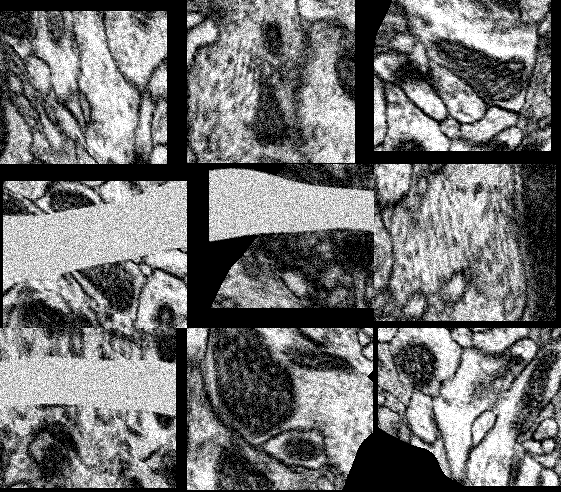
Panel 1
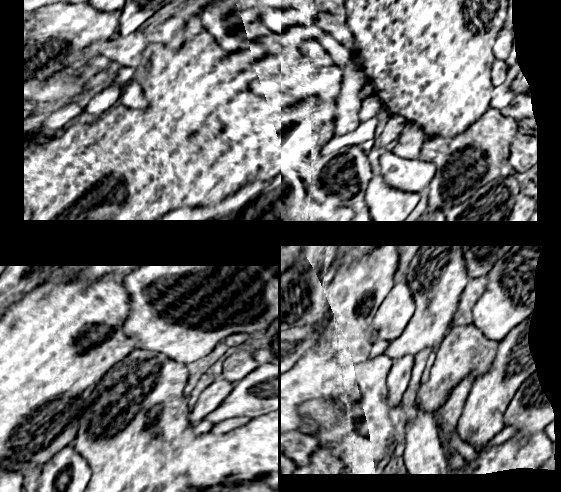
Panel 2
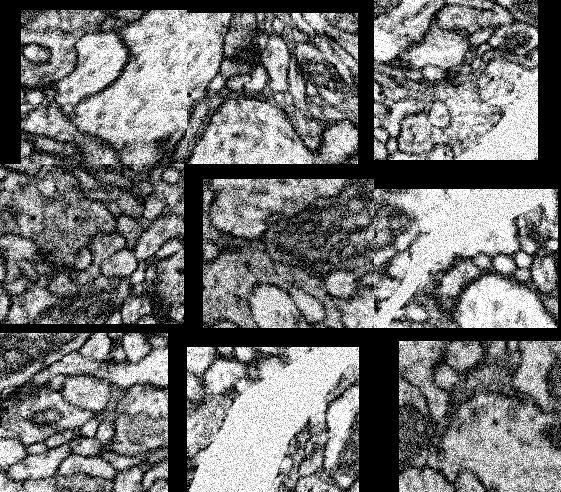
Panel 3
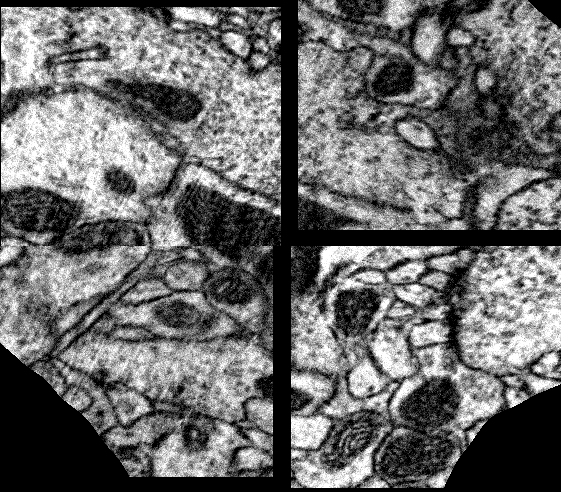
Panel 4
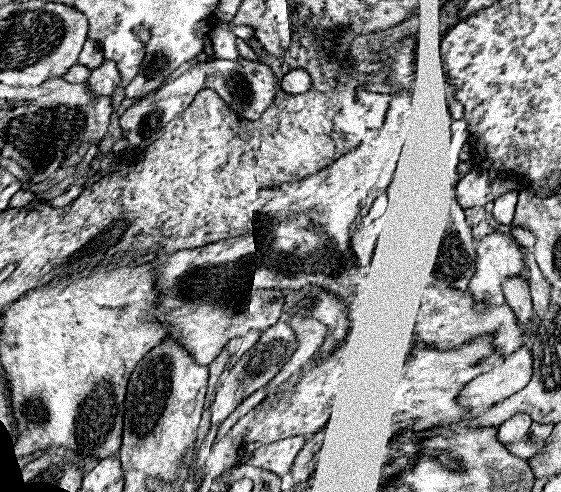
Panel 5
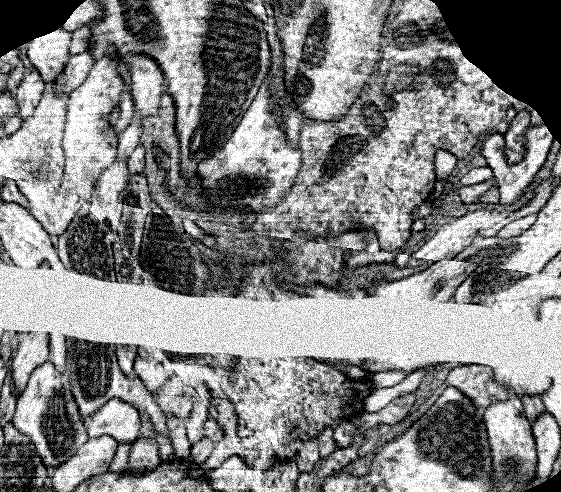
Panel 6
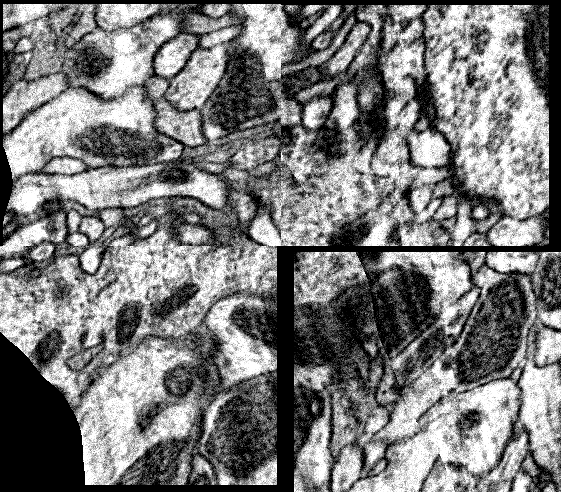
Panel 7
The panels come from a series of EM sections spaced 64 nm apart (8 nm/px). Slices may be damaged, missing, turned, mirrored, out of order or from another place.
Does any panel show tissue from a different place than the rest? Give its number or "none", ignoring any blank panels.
3

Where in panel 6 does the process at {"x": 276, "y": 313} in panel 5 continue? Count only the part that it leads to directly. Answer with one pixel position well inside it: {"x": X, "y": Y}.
{"x": 135, "y": 162}

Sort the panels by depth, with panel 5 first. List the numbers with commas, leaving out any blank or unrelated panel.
5, 4, 2, 1, 7, 6

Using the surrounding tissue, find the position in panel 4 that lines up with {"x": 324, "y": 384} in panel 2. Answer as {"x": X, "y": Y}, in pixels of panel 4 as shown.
{"x": 198, "y": 373}

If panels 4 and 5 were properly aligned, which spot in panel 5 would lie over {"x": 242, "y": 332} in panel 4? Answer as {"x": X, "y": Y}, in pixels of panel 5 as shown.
{"x": 340, "y": 329}

